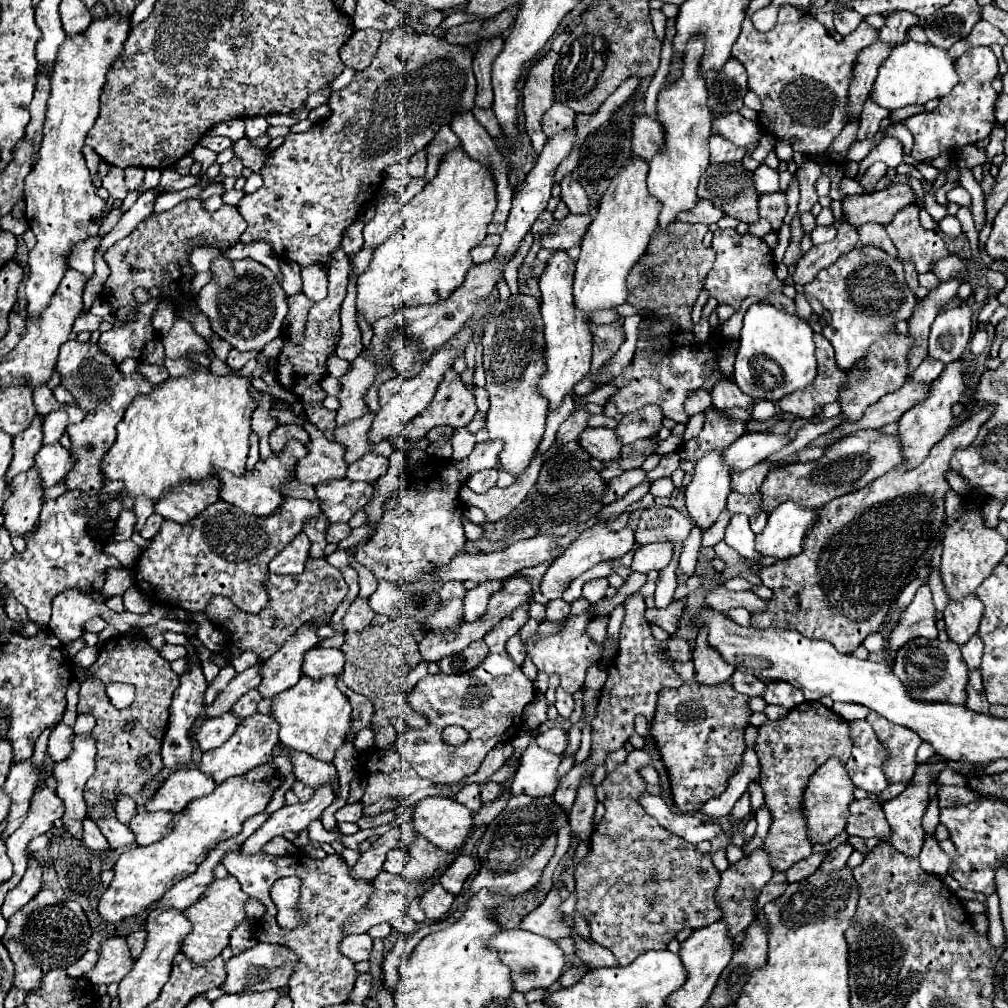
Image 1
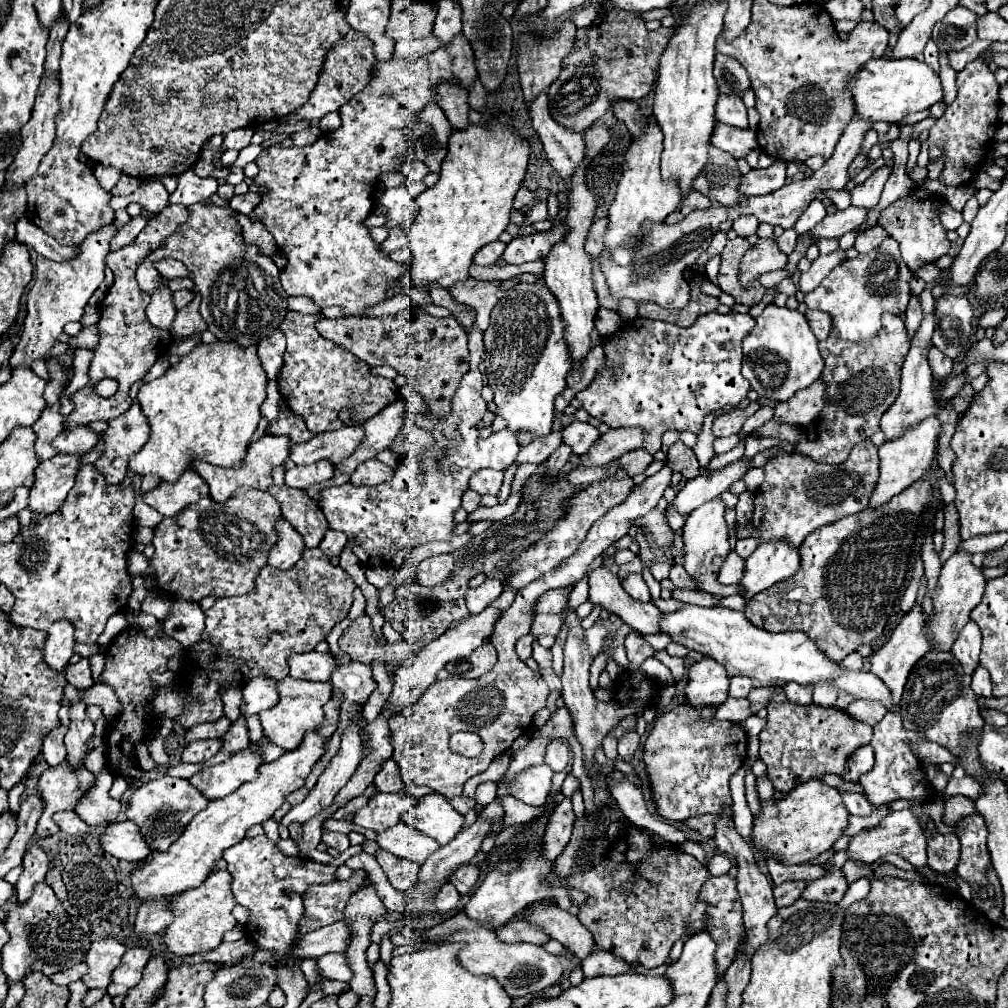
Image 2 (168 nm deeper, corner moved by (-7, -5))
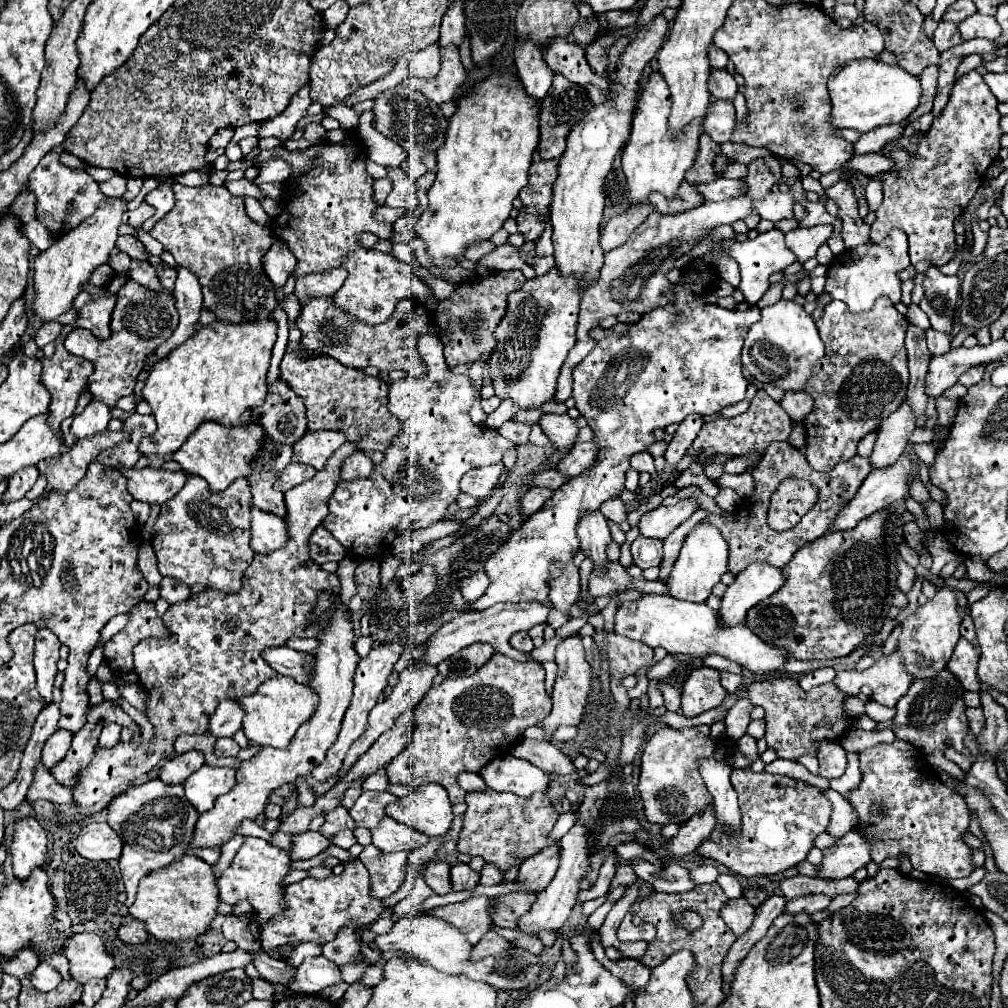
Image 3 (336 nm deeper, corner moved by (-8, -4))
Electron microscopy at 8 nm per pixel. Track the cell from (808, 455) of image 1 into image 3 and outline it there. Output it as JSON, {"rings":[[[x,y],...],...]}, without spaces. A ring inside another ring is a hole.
{"rings":[[[880,296],[880,298],[876,300],[876,304],[872,306],[872,310],[860,312],[860,314],[850,312],[844,302],[834,300],[834,302],[830,302],[828,306],[824,306],[824,312],[822,312],[820,320],[816,322],[816,328],[818,328],[818,332],[820,332],[820,338],[822,338],[824,346],[826,346],[826,354],[812,366],[812,376],[810,376],[808,382],[806,382],[806,390],[814,396],[814,408],[812,408],[812,412],[804,418],[806,458],[808,458],[808,462],[810,462],[810,466],[812,466],[814,470],[818,470],[818,472],[830,472],[838,462],[846,462],[846,460],[854,458],[854,456],[856,456],[856,446],[858,446],[858,442],[860,442],[868,432],[878,430],[878,426],[882,424],[882,420],[888,418],[888,416],[904,402],[906,386],[908,386],[908,358],[906,358],[906,348],[904,348],[904,336],[906,336],[908,320],[906,320],[906,316],[902,316],[902,314],[894,308],[894,304],[888,300],[888,296]]]}

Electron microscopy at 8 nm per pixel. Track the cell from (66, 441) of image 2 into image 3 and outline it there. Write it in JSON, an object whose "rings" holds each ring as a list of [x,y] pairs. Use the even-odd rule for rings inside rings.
{"rings":[[[92,400],[82,414],[74,416],[72,422],[72,432],[76,434],[76,438],[84,438],[84,436],[94,436],[102,430],[108,428],[110,422],[110,406],[106,406],[102,400]]]}

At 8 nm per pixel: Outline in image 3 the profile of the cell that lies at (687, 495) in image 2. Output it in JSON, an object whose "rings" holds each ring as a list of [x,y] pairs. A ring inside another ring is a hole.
{"rings":[[[692,498],[682,500],[674,506],[658,506],[656,510],[652,510],[640,518],[640,524],[638,524],[640,536],[666,538],[678,524],[682,524],[686,518],[690,518],[690,514],[694,512],[696,506],[698,506],[698,502]]]}

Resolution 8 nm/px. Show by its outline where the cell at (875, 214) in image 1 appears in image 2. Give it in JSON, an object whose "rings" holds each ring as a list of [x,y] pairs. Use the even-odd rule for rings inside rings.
{"rings":[[[849,205],[847,209],[843,211],[837,211],[833,215],[827,215],[821,223],[817,223],[809,233],[815,237],[815,239],[821,239],[821,237],[841,237],[845,235],[847,231],[855,231],[859,225],[865,223],[867,215],[869,215],[871,209],[863,209],[863,207],[855,207],[855,205]]]}

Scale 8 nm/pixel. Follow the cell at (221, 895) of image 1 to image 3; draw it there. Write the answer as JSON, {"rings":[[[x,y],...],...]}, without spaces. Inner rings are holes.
{"rings":[[[184,854],[180,860],[174,860],[140,880],[136,902],[128,908],[128,912],[132,918],[144,922],[148,934],[156,940],[188,940],[198,938],[208,930],[218,904],[220,898],[212,866],[194,854]]]}

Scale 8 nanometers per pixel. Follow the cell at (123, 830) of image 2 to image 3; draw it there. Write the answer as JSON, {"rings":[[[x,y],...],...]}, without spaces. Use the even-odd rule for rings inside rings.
{"rings":[[[106,822],[86,824],[76,840],[76,852],[94,862],[102,860],[118,860],[122,852],[122,840]]]}

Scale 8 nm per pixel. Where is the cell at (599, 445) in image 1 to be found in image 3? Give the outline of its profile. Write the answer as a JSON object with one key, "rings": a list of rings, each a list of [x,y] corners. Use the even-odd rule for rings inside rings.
{"rings":[[[542,414],[538,420],[542,432],[548,436],[548,440],[556,448],[570,448],[574,444],[574,438],[578,434],[576,422],[568,414]]]}

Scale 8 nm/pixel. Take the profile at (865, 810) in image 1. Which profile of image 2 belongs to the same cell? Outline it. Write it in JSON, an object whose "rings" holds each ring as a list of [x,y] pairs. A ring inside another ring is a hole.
{"rings":[[[843,793],[843,803],[851,815],[859,815],[859,817],[861,815],[867,817],[873,809],[873,805],[863,795],[857,795],[857,793]]]}

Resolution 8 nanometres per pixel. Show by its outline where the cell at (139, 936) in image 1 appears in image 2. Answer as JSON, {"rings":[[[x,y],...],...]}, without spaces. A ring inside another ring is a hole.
{"rings":[[[145,947],[127,949],[119,969],[115,969],[115,973],[111,977],[113,981],[107,987],[107,993],[111,997],[117,997],[117,995],[125,995],[127,989],[135,987],[141,981],[141,973],[143,973],[143,967],[149,957],[151,957],[151,951]]]}

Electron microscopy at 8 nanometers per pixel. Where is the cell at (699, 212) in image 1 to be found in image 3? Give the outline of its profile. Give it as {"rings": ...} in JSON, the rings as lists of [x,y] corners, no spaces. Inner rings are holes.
{"rings":[[[682,182],[676,196],[672,198],[664,198],[660,194],[652,194],[650,196],[650,202],[656,206],[656,210],[660,210],[662,214],[678,214],[678,212],[684,212],[688,208],[696,208],[700,206],[704,200],[702,196],[696,192],[696,188],[688,182]]]}

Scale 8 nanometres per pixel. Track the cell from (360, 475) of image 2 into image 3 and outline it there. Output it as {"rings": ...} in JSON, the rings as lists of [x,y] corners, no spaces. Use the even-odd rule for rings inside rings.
{"rings":[[[354,452],[350,454],[344,462],[342,462],[342,468],[340,468],[340,478],[342,480],[356,480],[356,478],[364,478],[364,476],[370,476],[374,464],[372,460],[364,454],[364,452]]]}

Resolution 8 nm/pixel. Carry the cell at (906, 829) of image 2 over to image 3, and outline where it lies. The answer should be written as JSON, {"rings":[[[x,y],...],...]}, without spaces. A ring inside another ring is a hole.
{"rings":[[[850,830],[844,838],[836,840],[834,846],[824,850],[822,862],[818,866],[818,878],[840,880],[852,876],[858,868],[870,862],[870,844],[860,836],[860,832]]]}

